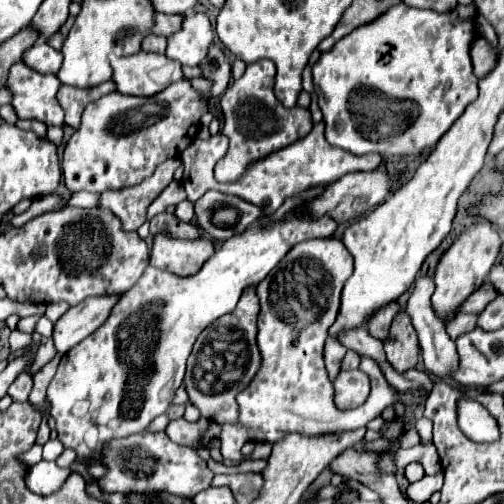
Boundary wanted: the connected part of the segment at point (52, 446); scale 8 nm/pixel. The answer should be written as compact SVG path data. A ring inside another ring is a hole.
M51 441L47 443L46 446L44 445L43 447L44 451L42 451L42 459L46 461L55 461L56 458L60 456L60 454L64 451L63 447L62 447L62 450L58 450L60 449L59 447L62 447L62 446L58 441Z

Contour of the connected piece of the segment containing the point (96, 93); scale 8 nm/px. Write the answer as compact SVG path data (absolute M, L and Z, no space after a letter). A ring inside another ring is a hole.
M112 80L106 84L94 86L94 88L84 88L84 90L62 84L58 90L58 102L62 104L62 108L66 112L66 124L72 128L78 128L80 120L82 120L82 112L88 106L88 102L94 102L114 90L116 90L116 84Z

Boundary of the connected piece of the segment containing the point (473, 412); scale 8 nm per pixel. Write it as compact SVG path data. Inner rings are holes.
M468 394L458 400L458 426L474 442L496 442L500 440L500 426L494 416Z

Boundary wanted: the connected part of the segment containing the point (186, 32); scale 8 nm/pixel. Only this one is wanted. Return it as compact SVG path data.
M188 14L182 30L168 38L166 56L182 62L184 66L198 66L206 60L208 48L214 44L214 30L204 14Z

